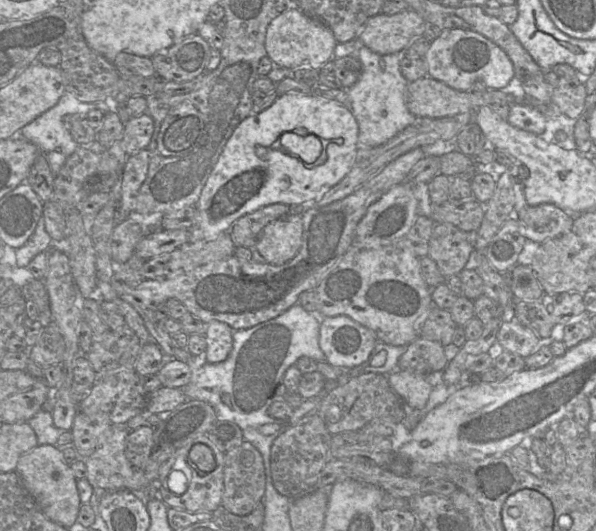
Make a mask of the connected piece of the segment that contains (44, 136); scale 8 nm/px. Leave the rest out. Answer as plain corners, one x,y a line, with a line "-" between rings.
65,91
58,102
52,108
48,109
47,111
36,117
33,121
25,125
20,130
20,135
39,148
40,153
43,153
46,157
50,170
56,176
64,165
67,157
70,156
79,145
66,129
63,122
64,116
66,116
67,114
76,113
87,114
91,110
99,110
103,113
117,112
117,110
119,109
119,105
126,105
126,102
129,98
129,96
118,93
115,95
115,98
107,97
104,101
87,103
79,101
73,94

